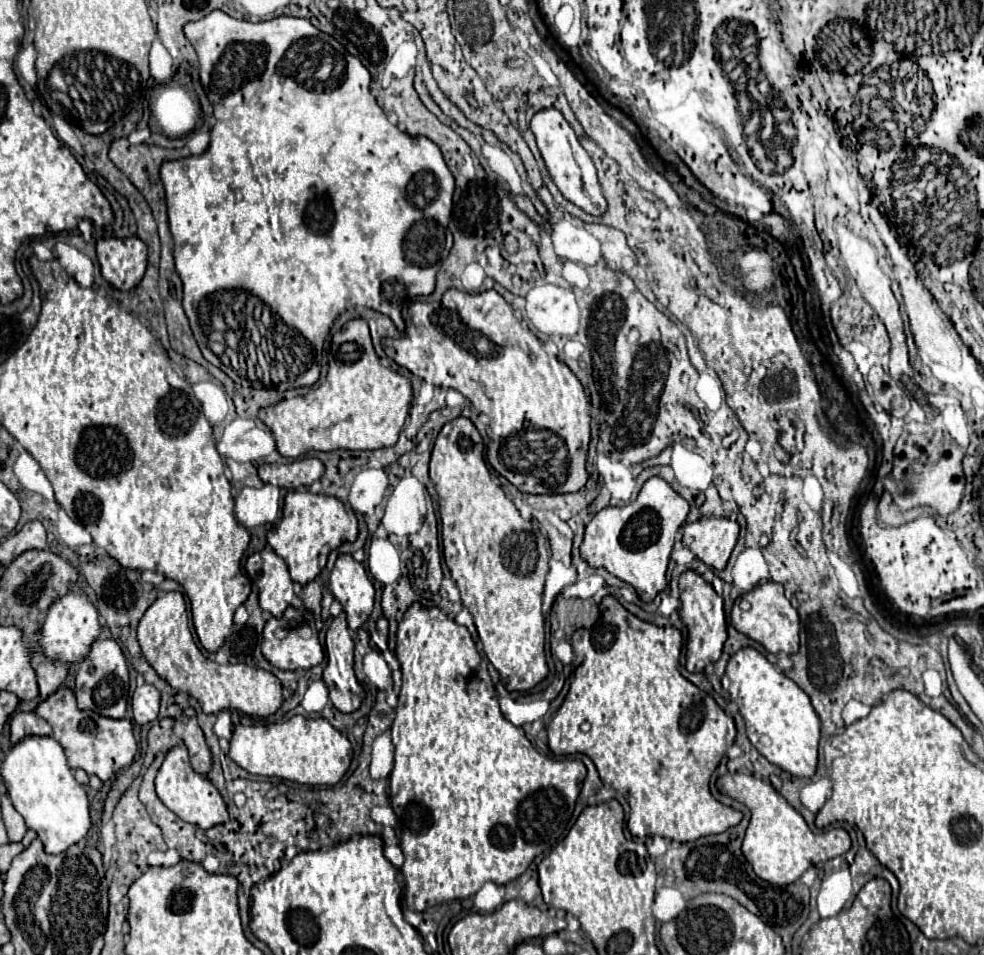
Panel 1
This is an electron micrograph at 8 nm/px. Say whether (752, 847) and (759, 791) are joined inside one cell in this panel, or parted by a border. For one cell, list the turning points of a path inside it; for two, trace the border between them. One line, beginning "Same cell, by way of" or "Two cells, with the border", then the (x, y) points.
Same cell, by way of (757, 842)

